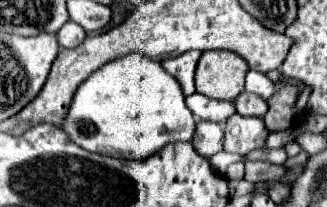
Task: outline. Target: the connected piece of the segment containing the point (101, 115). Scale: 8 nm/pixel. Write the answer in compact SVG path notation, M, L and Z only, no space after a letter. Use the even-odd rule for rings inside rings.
M128 54L124 58L112 60L110 64L104 64L94 74L90 74L86 82L80 84L80 88L74 94L62 130L68 132L68 136L88 152L116 154L122 158L142 160L156 154L160 148L164 148L170 142L192 142L196 130L196 118L184 104L182 88L178 80L174 80L174 76L164 72L164 68L158 62L148 60L146 56Z

